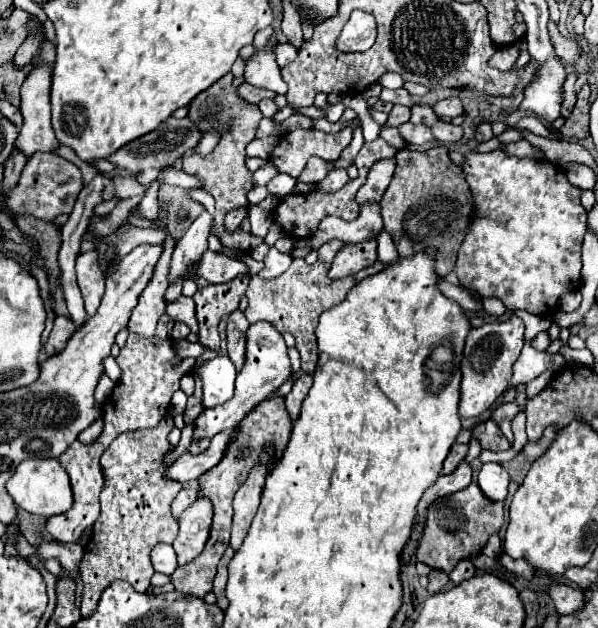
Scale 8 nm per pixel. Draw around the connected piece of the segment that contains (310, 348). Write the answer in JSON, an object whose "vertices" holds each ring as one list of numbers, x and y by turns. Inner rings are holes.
{"vertices":[[337,239,328,241,318,249,317,261,307,265,303,259,293,259,291,267,275,277,275,279,263,279,259,275,251,277,251,287,247,287,247,299,249,305,245,309,245,317,249,323,267,321,273,327,277,327,281,333,291,333,295,337,295,349,301,355,301,369,305,373,313,373,317,367,317,339,315,339,315,327,319,323,319,315,335,305,339,305,347,293,357,283,353,276,332,280,327,277,327,269,333,262,337,252,344,246]]}

